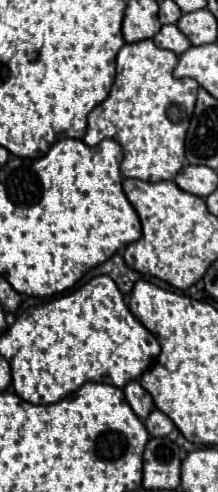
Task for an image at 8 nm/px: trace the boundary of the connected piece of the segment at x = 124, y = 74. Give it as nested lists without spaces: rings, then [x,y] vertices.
[[[152,39],[124,45],[116,61],[116,79],[110,95],[96,105],[88,115],[86,145],[92,139],[112,137],[124,149],[124,161],[120,171],[124,177],[136,177],[142,181],[166,181],[174,179],[184,167],[184,139],[190,123],[190,115],[196,103],[198,83],[194,79],[174,79],[172,71],[178,57],[160,49]]]

